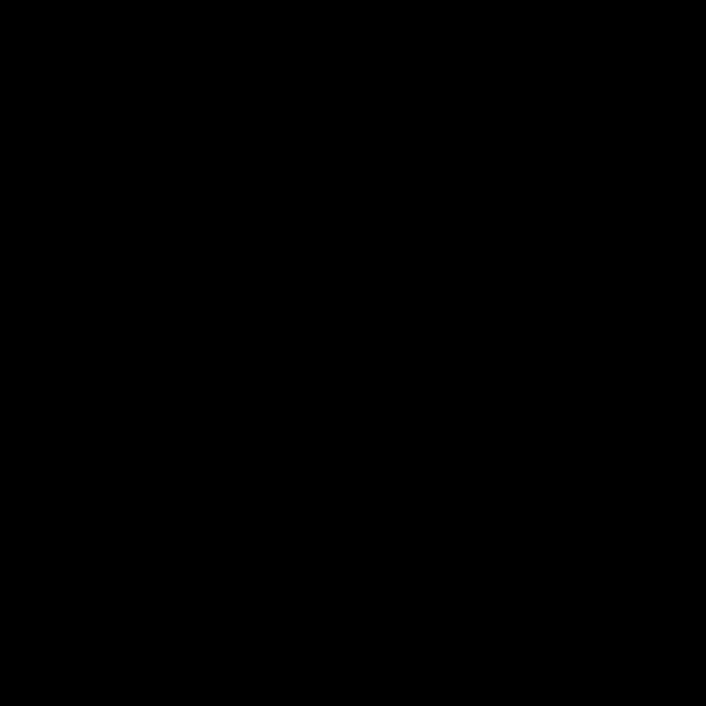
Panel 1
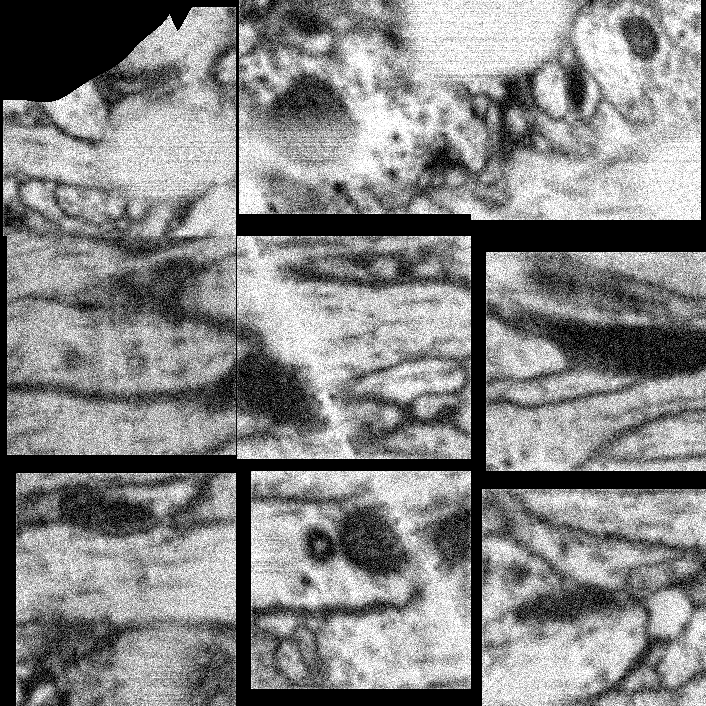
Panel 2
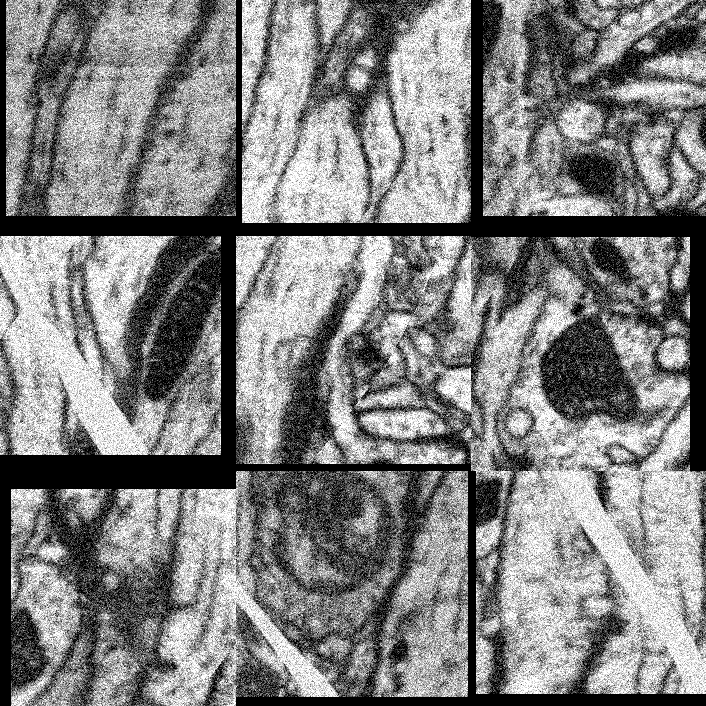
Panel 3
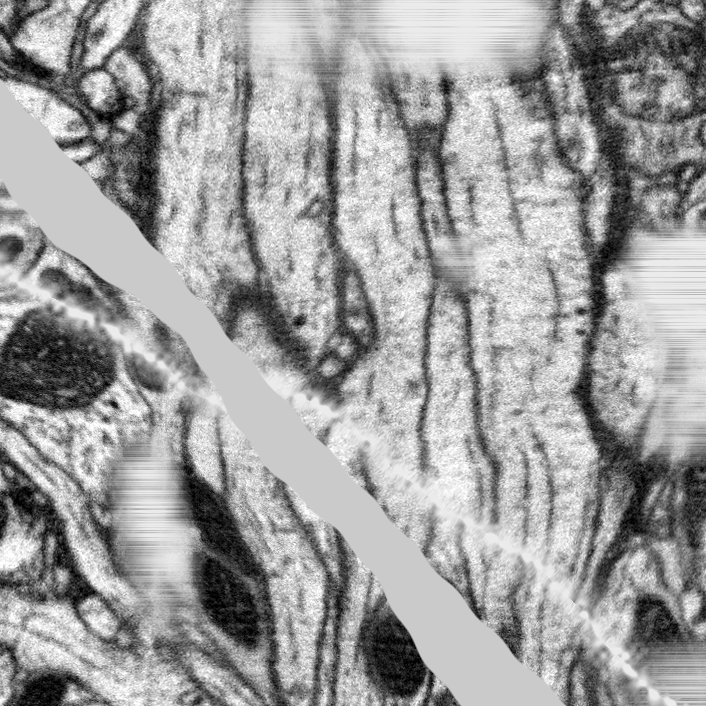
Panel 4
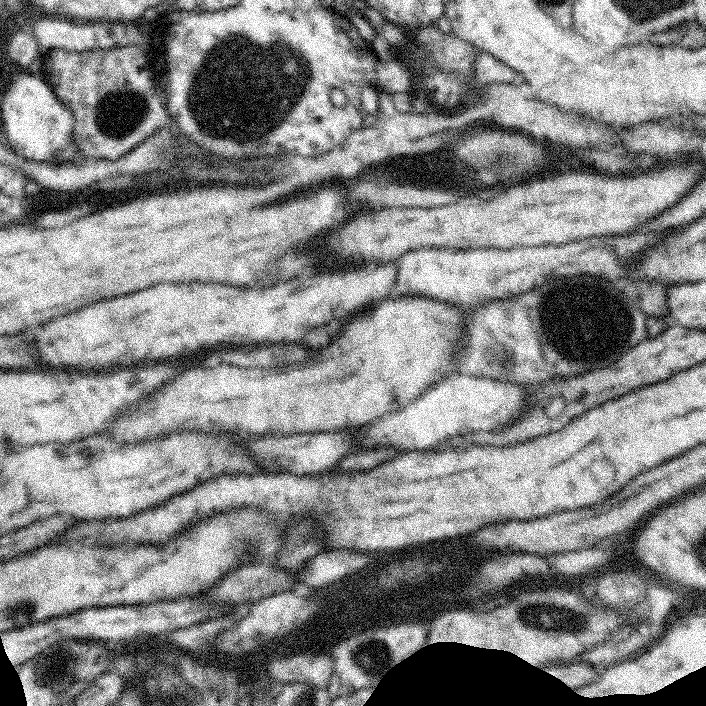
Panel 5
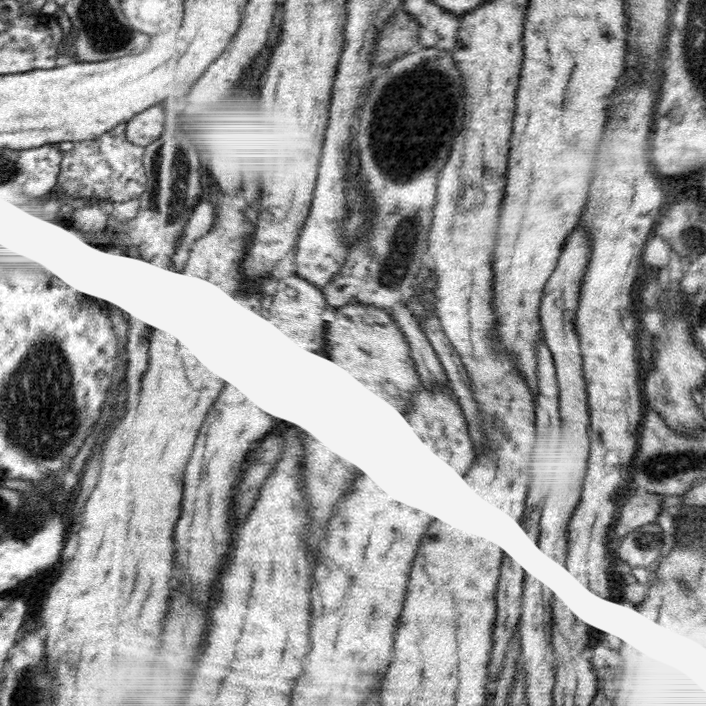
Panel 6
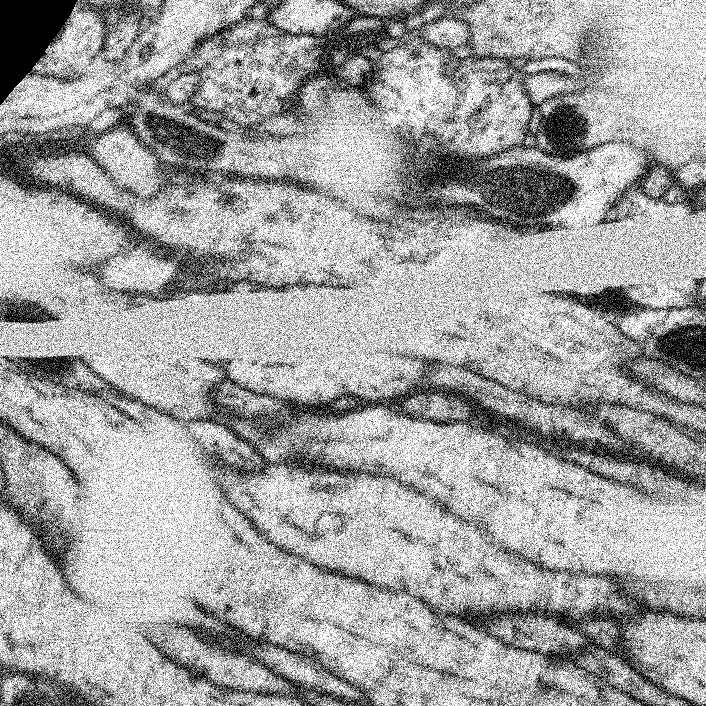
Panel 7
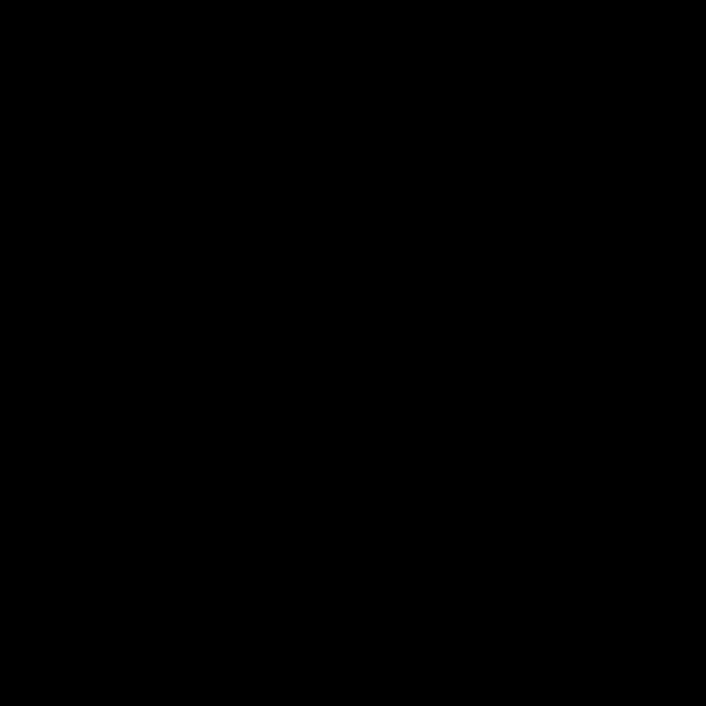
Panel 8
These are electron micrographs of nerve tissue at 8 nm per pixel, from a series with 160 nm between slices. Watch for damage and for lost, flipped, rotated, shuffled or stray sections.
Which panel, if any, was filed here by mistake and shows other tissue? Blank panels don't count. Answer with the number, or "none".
none

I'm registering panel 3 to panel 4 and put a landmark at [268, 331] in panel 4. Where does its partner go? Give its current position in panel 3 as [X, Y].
[440, 41]

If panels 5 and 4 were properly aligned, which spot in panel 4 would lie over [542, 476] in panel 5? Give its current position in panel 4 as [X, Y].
[547, 492]

